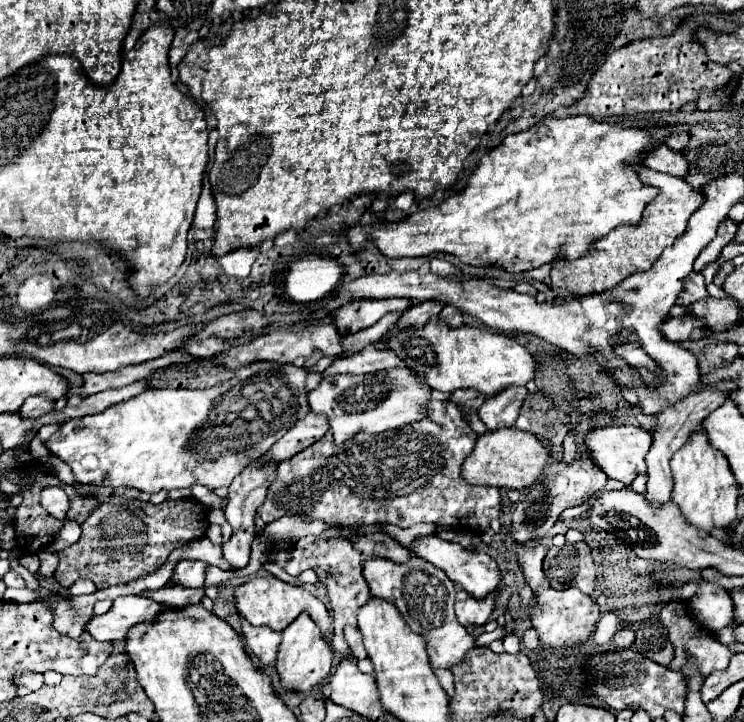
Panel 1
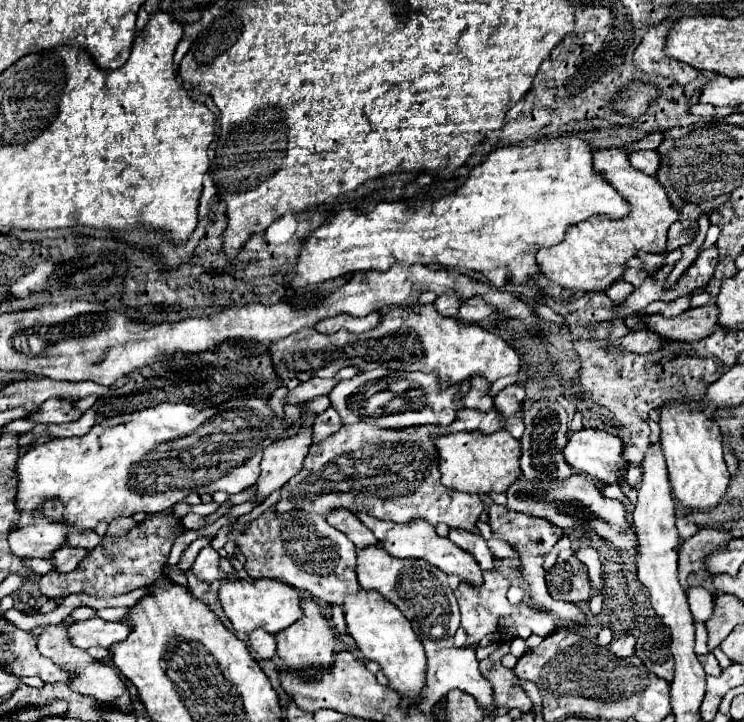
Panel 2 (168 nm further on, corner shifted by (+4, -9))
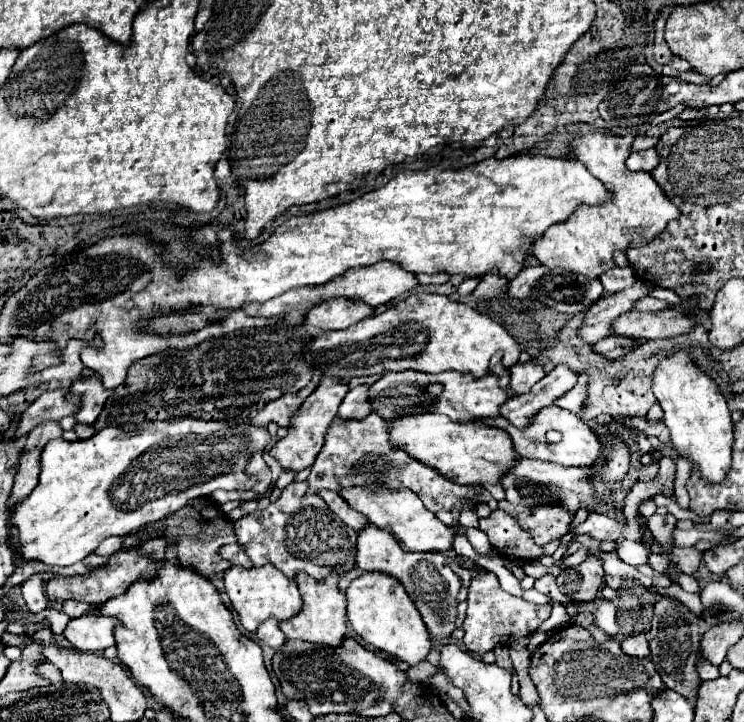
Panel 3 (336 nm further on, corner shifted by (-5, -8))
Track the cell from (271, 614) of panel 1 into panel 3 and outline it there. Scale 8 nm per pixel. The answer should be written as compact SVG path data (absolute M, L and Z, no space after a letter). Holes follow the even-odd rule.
M231 566L225 572L223 580L225 580L225 590L233 604L233 610L239 614L241 626L247 632L255 632L259 628L259 624L265 622L267 618L275 618L277 622L289 620L289 618L297 616L303 608L297 584L289 582L285 578L285 574L281 574L275 566L261 566L261 568L249 568L249 570L245 570L241 566L239 568Z

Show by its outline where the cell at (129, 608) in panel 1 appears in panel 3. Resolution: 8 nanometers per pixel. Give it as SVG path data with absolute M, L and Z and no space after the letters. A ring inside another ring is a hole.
M81 616L71 618L63 636L79 652L103 652L107 646L115 644L113 630L115 618L105 616Z

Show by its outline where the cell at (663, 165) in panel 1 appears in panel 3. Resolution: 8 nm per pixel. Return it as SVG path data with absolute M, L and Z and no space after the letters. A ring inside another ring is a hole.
M647 148L647 150L641 150L641 152L633 152L627 158L627 168L629 170L651 172L657 164L659 164L659 154L657 154L655 148Z

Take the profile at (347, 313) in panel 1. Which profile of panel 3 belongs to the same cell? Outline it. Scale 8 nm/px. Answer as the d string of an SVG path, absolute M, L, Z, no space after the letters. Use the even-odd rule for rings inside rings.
M335 298L333 302L321 302L321 306L309 310L305 324L317 326L321 330L345 330L369 316L375 316L371 306L349 302L347 298Z

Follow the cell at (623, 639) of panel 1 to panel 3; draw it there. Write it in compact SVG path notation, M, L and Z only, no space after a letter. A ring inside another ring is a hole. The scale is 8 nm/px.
M635 634L635 636L627 636L623 642L621 642L621 648L625 654L629 656L647 656L649 654L649 642L645 638L645 634Z

